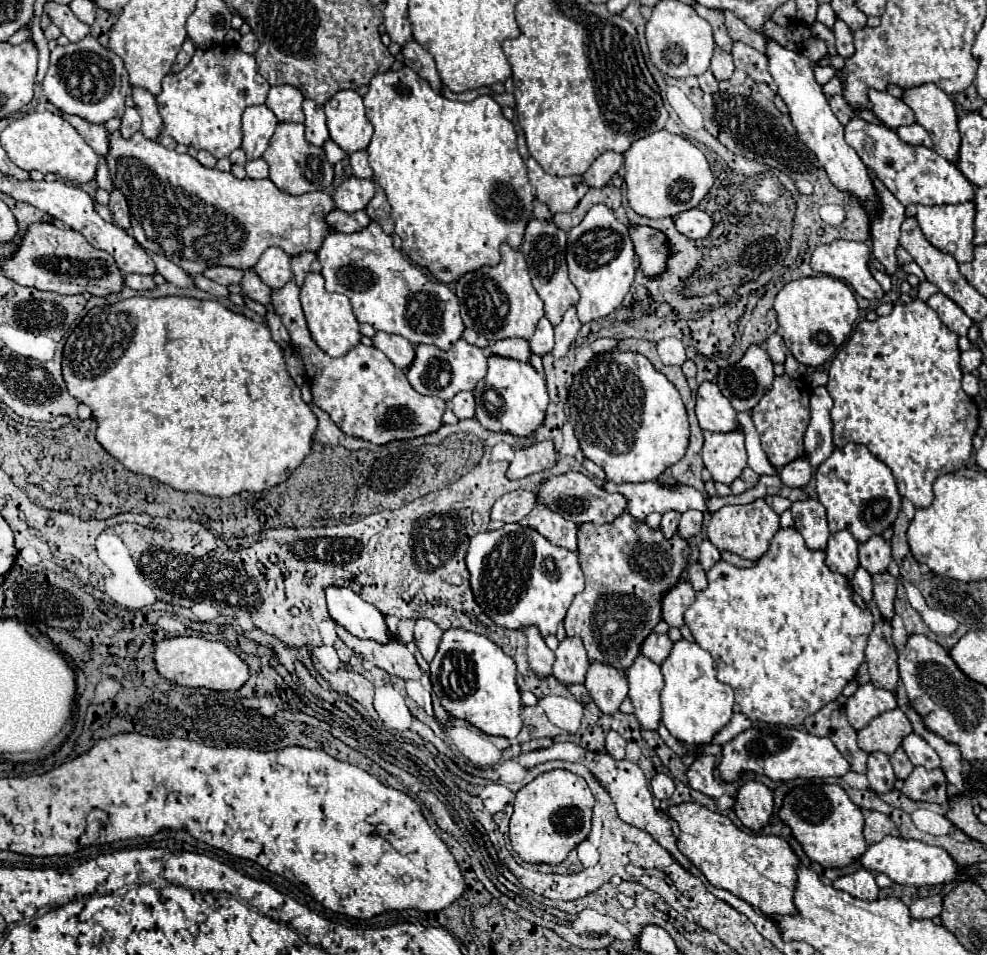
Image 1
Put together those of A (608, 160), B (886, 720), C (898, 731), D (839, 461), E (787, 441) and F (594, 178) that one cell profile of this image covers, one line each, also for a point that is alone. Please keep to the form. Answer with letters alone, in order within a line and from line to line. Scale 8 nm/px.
A F
B C
D
E

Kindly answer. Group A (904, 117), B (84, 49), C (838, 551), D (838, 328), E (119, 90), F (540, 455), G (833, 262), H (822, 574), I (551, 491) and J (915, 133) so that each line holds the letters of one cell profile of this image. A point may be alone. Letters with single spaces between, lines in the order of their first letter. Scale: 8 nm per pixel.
A
B E
C
D
F
G
H
I
J

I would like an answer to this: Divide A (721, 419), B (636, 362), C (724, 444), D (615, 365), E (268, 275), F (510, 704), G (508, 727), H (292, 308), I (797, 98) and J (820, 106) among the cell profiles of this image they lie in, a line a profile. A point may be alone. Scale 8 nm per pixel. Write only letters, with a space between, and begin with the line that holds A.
A
B D
C
E
F G
H
I J

